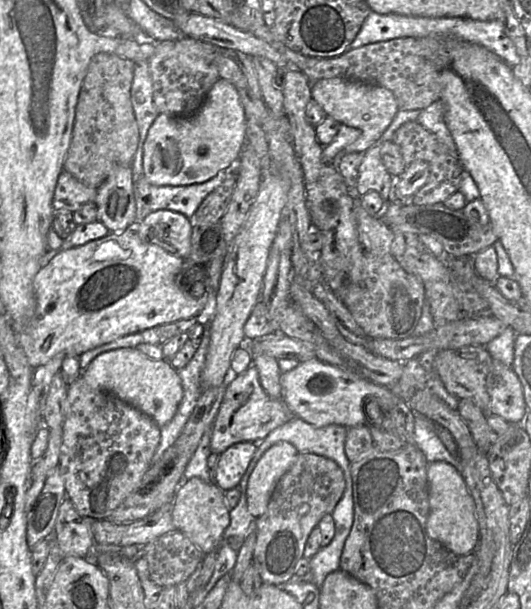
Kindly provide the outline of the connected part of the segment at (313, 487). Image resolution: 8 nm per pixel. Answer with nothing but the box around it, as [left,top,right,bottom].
[253,453,344,586]

